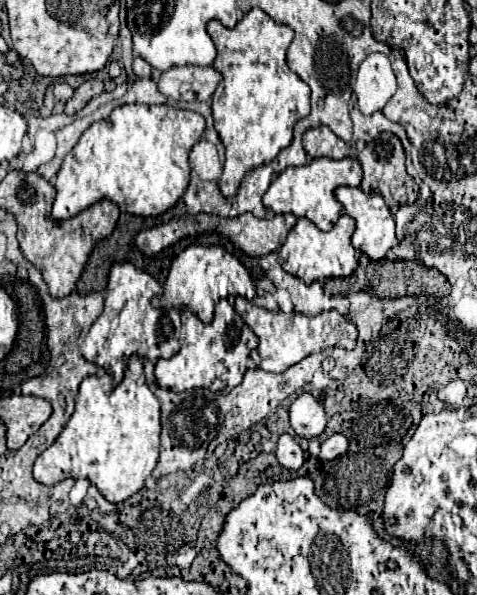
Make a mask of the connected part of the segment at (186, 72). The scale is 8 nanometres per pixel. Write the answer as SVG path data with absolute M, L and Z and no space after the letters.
M184 65L160 75L158 89L176 101L210 101L222 75L214 67Z

